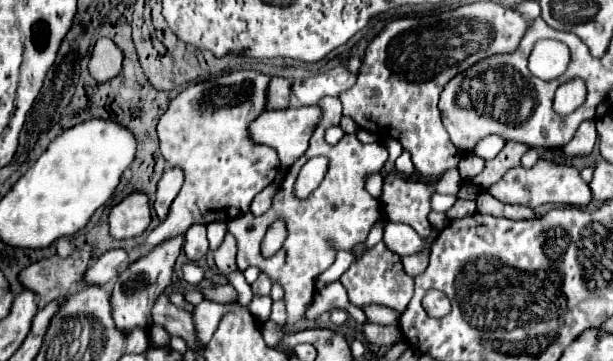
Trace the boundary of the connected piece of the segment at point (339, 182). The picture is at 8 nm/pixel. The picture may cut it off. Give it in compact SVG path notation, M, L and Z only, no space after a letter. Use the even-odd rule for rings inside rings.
M326 97L318 103L318 107L322 107L324 115L322 115L322 121L318 123L318 127L314 129L310 147L286 173L278 193L272 199L270 211L266 211L260 217L254 217L250 213L250 215L236 217L234 221L228 221L228 231L234 235L236 245L238 245L238 259L236 259L238 269L244 271L246 267L256 265L260 271L268 273L272 277L272 281L280 281L284 285L284 289L286 289L284 301L286 301L286 315L288 315L286 327L292 327L294 323L304 319L304 313L308 311L308 305L314 299L316 277L320 273L324 273L334 263L336 251L340 251L340 249L350 251L356 243L366 241L370 227L382 217L382 213L380 213L382 207L372 195L368 195L368 191L364 189L364 181L370 173L376 173L384 167L384 163L388 161L388 149L382 143L362 145L352 135L342 137L336 145L328 145L324 141L324 131L328 127L340 123L342 105L340 105L338 97L336 99ZM316 155L328 157L328 171L326 171L322 183L312 191L312 195L308 199L298 199L294 195L294 183L296 183L298 171L308 159L316 157ZM276 219L282 219L286 223L288 237L286 237L282 249L276 253L276 257L264 259L260 255L260 241L262 241L266 229Z

